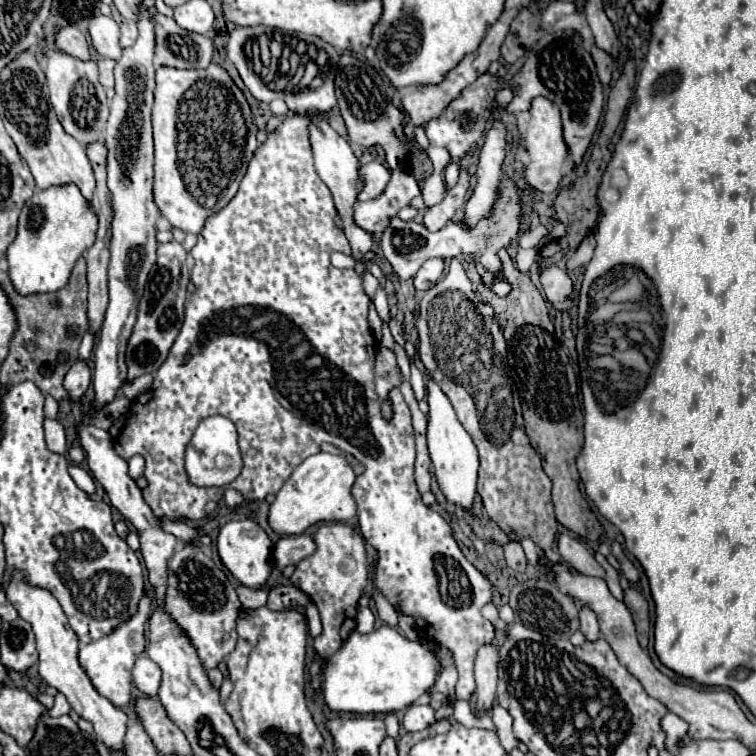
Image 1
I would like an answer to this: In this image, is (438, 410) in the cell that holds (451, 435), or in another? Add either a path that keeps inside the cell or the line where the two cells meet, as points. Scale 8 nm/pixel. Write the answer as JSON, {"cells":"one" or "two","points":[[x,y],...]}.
{"cells":"one","points":[[451,433]]}

